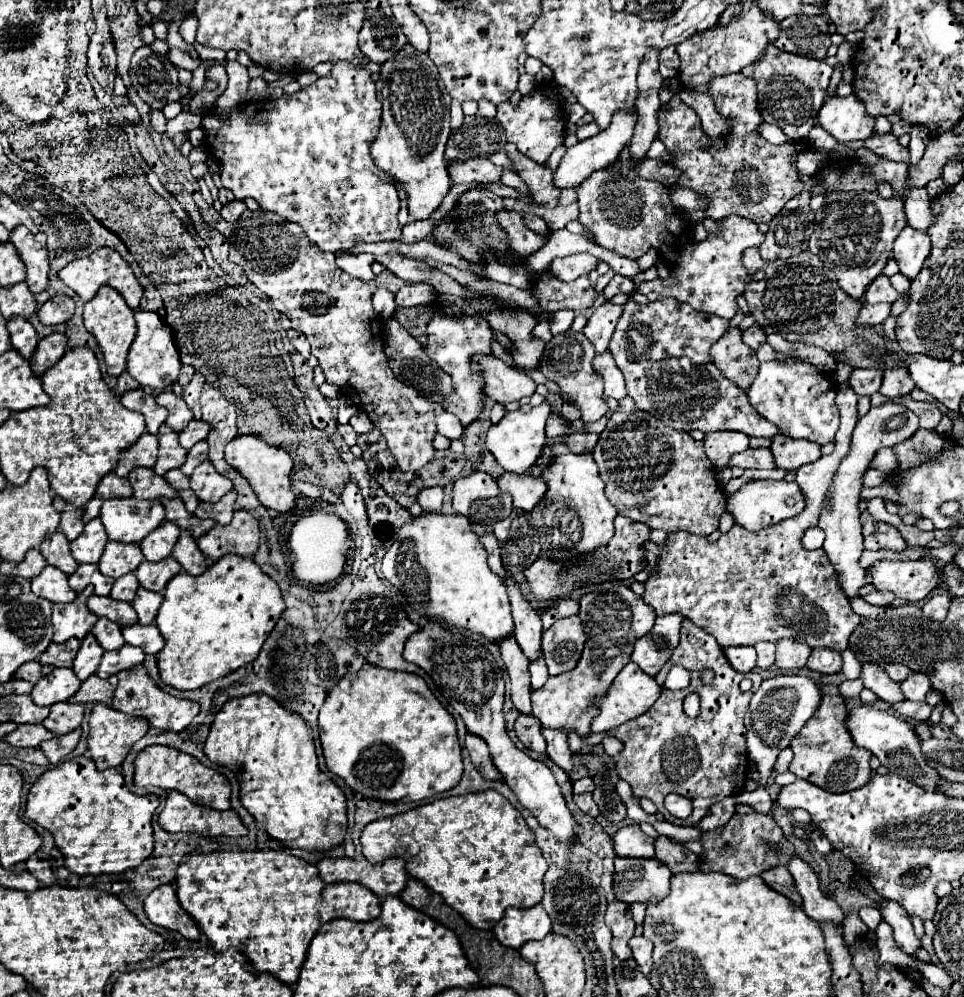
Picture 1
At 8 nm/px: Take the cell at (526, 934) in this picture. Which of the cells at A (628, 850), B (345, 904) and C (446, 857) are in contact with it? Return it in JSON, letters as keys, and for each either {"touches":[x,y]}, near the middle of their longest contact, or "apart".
{"A":"apart","B":"apart","C":{"touches":[513,906]}}

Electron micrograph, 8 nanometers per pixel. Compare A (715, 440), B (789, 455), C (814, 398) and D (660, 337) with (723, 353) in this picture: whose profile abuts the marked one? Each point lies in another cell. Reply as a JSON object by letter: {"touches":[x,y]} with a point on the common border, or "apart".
{"A":"apart","B":"apart","C":{"touches":[755,376]},"D":{"touches":[718,368]}}

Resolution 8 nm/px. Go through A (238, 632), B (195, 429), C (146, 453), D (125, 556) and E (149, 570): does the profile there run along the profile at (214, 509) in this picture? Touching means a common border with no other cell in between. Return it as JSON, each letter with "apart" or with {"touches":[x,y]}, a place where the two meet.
{"A":"apart","B":"apart","C":"apart","D":"apart","E":"apart"}

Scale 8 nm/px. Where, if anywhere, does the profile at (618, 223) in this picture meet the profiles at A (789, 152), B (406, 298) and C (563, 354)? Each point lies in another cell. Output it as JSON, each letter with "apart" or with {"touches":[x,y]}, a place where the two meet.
{"A":{"touches":[740,216]},"B":"apart","C":"apart"}

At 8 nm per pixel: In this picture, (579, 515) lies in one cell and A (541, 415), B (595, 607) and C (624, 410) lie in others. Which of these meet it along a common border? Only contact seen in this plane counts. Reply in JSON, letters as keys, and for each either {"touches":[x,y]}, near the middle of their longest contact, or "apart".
{"A":{"touches":[545,428]},"B":"apart","C":{"touches":[604,483]}}

